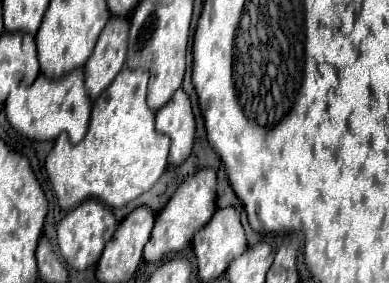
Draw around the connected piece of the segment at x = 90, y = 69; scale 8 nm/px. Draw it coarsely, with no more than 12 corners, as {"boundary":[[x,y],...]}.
{"boundary":[[111,18],[85,64],[95,100],[121,72],[127,18]]}

